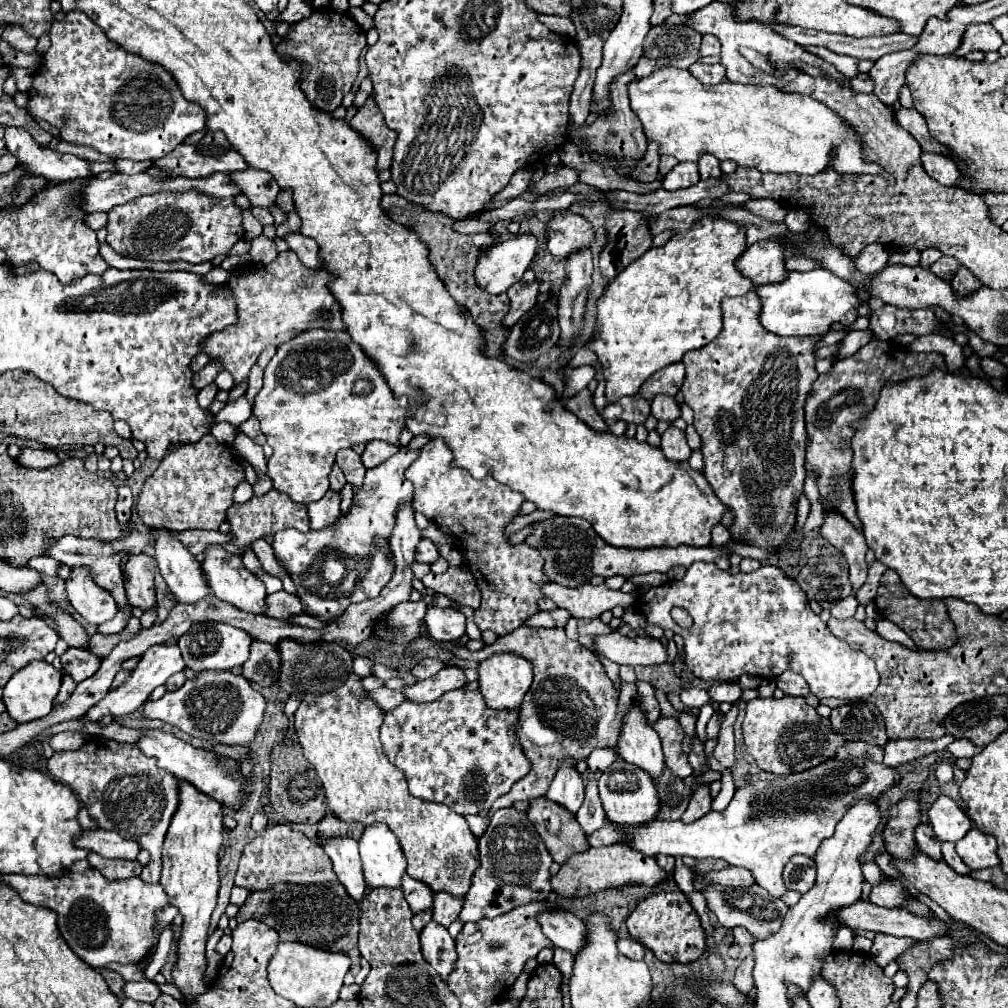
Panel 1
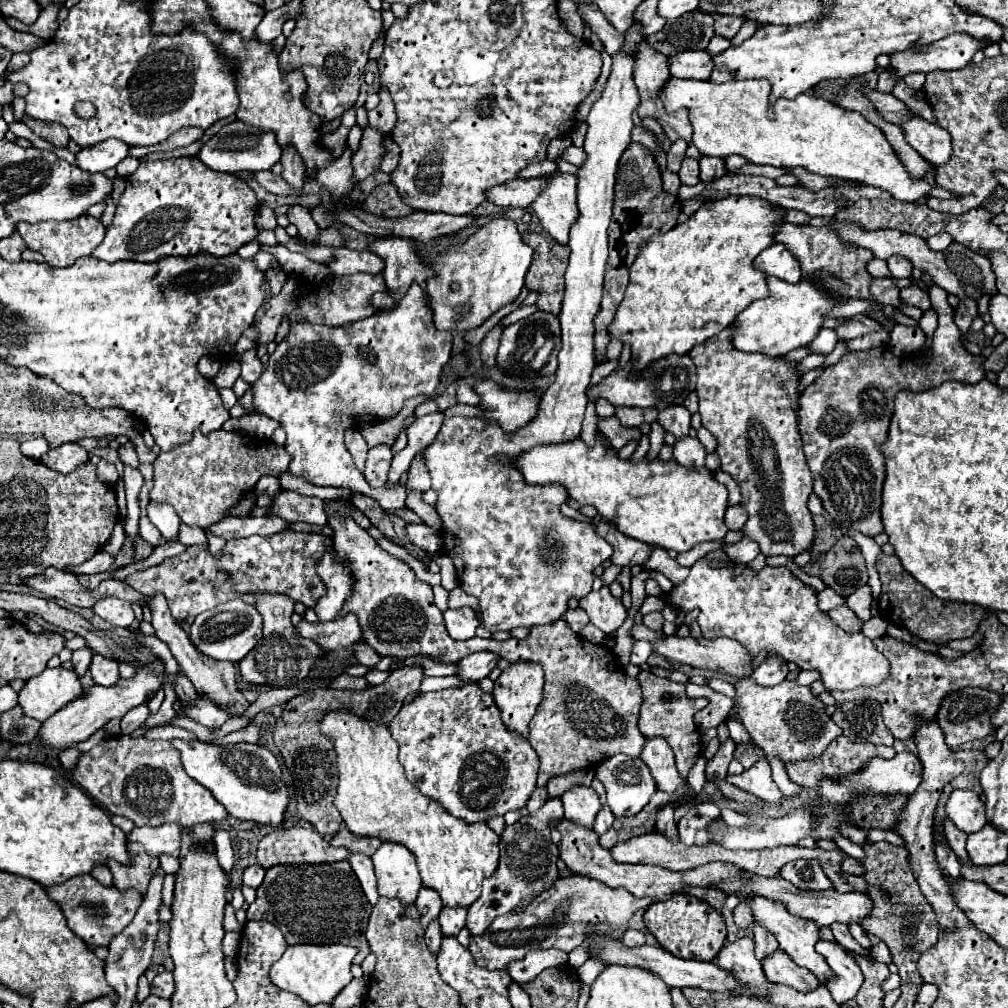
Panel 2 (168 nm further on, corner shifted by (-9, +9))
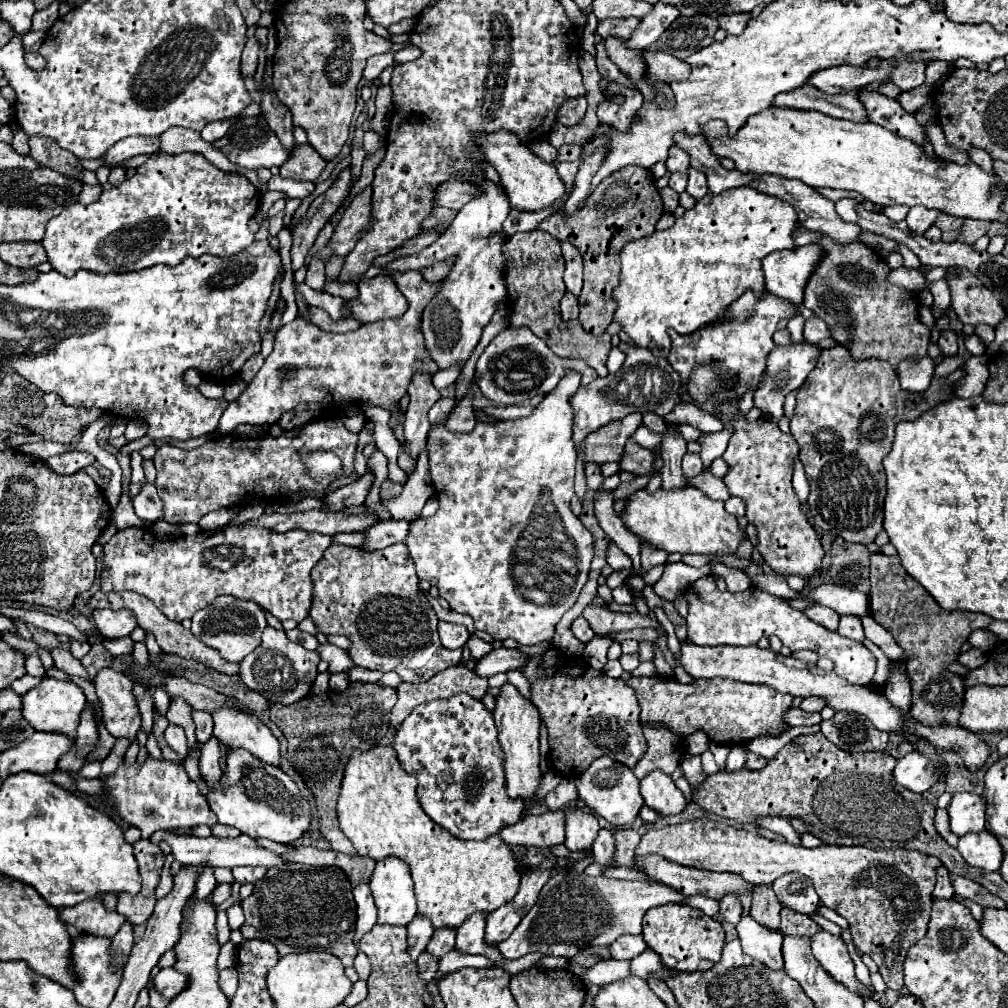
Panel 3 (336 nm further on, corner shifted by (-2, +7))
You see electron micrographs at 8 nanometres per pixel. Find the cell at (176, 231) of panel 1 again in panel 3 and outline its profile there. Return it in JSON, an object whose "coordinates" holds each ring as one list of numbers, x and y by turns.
{"coordinates":[[156,152,146,164,136,168,136,174,124,180,112,190,104,190,100,200,82,206,80,202,66,208,62,214,52,218,46,226,42,240,48,260,54,270,64,276,84,268,92,272,130,272,142,270,154,264,176,266,186,256,198,258,202,254,214,254,220,258,242,252,254,242,254,234,248,230,248,220,260,206,260,192,254,184,238,174,226,174,212,166,202,154,176,154,168,156]]}

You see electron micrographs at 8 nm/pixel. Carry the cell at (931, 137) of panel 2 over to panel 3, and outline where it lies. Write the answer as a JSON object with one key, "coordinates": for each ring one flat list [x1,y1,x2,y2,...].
{"coordinates":[[868,90,860,92,860,100,868,108,870,122,880,124,886,130,894,132,896,136,908,138,914,144,920,144,920,148,924,148,926,136,924,136,922,126,918,124,916,116,906,112,896,100,890,100,878,92,868,92]]}

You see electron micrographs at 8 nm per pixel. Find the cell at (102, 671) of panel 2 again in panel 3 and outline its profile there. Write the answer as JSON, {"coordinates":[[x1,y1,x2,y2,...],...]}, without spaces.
{"coordinates":[[104,668,94,678,94,688,98,694,98,700,102,704,102,722,106,724,108,732,116,738,130,738,136,740,136,732,140,728,140,712,136,708,136,698,132,696,132,680,112,668]]}

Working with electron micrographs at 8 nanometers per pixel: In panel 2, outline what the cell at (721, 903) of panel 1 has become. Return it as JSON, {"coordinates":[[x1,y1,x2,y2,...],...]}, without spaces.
{"coordinates":[[751,898,751,902,747,902,747,904,751,906,751,910,755,914,755,920,759,924,763,924,769,932,775,934,775,938,779,942,779,948,785,950,797,966,803,966,809,972,813,972,821,984,835,976,831,972,831,968,827,966,827,962,821,958,821,954,815,952,815,944,819,940,819,926,815,922,807,922,799,916,793,916,787,910,783,910,783,906,779,906,779,902,767,902,767,898]]}

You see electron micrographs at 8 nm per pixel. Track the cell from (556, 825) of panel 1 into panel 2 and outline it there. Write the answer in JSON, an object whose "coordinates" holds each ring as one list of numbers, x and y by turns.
{"coordinates":[[565,818,559,822,557,830,563,836,561,846,559,846,559,854,561,854,561,858,565,860,565,864,567,864,567,868,571,872,591,876,595,880,605,882,611,888,625,888,631,894,635,894,637,898,645,898,645,896,655,898,655,900,669,898,669,896,673,896,677,892,683,892,685,884,707,886,707,882,715,882,715,878,731,878,731,874,735,874,735,870,739,870,739,868,733,868,731,864,725,864,725,862,711,862,707,866,699,866,699,868,687,870,683,874,667,870,667,868,659,868,659,866,621,864,621,862,613,860,613,856,599,846,599,838,597,838,597,834,593,830,583,830,581,826,575,826,573,822,567,822]]}

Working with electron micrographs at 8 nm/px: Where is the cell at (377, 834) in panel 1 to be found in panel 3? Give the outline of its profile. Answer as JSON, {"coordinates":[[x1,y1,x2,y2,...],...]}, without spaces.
{"coordinates":[[384,858,376,862,372,872,370,890,378,908,380,924,406,926,416,914,414,882,400,858]]}

